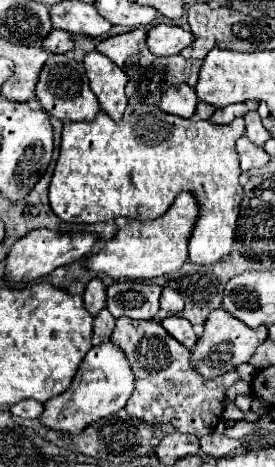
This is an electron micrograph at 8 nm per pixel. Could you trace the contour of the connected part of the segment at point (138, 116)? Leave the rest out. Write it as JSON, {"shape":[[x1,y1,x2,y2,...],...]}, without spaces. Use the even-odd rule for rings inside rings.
{"shape":[[129,104,121,122,113,122,105,112,99,112,91,122,67,122,63,126,59,160,49,188,51,208,61,220,73,224,107,222,119,216,133,220,153,220,169,210,179,192,191,192,199,202,199,216,189,238,189,262,215,264,227,256,235,244,235,222,239,204,243,200,243,188,239,184,241,168,235,152,235,142,243,136,243,132,243,118,235,118,227,126,217,126,209,120,187,120,171,116,159,110,159,106,149,104]]}

